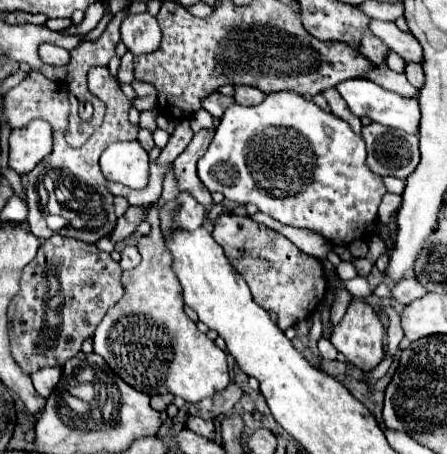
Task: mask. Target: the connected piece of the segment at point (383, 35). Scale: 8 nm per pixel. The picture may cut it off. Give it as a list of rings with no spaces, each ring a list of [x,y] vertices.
[[[371,20],[371,32],[379,36],[393,52],[397,52],[405,62],[423,62],[423,50],[417,38],[411,32],[403,32],[395,26],[395,22]]]

